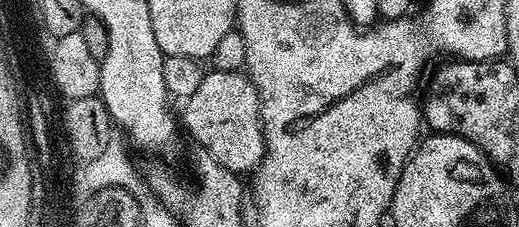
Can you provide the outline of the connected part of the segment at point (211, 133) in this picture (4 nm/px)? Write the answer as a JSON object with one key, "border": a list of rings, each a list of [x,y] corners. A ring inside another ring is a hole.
{"border":[[[212,68],[204,72],[197,91],[182,102],[181,125],[200,145],[198,148],[221,163],[221,167],[240,175],[251,175],[267,153],[259,102],[259,91],[246,72],[230,73]]]}

